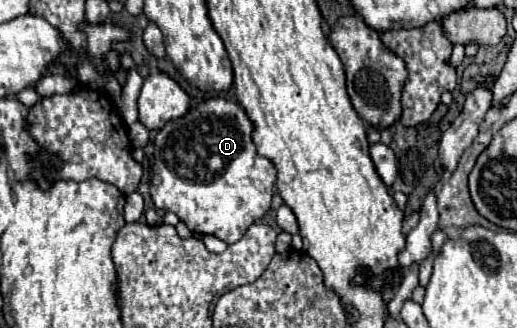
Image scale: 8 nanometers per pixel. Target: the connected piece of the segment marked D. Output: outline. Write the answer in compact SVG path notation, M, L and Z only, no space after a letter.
M222 96L208 98L206 102L188 110L182 118L170 120L154 138L154 168L150 184L154 206L164 212L174 212L194 234L212 234L226 244L240 240L254 222L268 214L278 176L272 160L256 152L252 134L254 124L244 108Z

